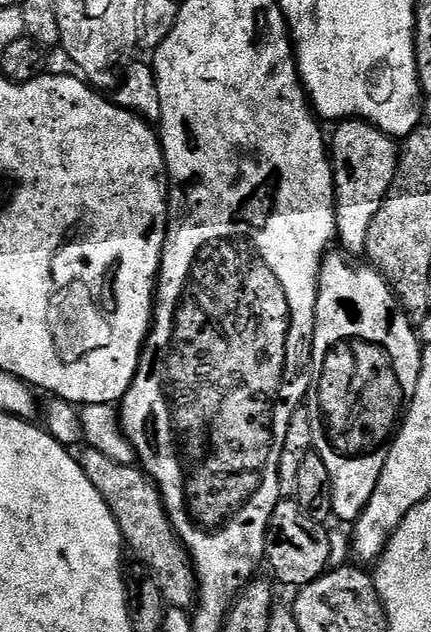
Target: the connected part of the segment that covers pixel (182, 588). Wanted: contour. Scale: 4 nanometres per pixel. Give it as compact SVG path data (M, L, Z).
M93 452L91 458L93 460L85 460L83 464L87 475L120 513L126 541L147 554L145 560L156 571L153 582L162 594L164 603L172 608L190 609L197 596L199 582L192 557L180 540L178 542L170 524L171 516L162 491L159 492L154 484L135 468L136 465L113 463L99 452Z

